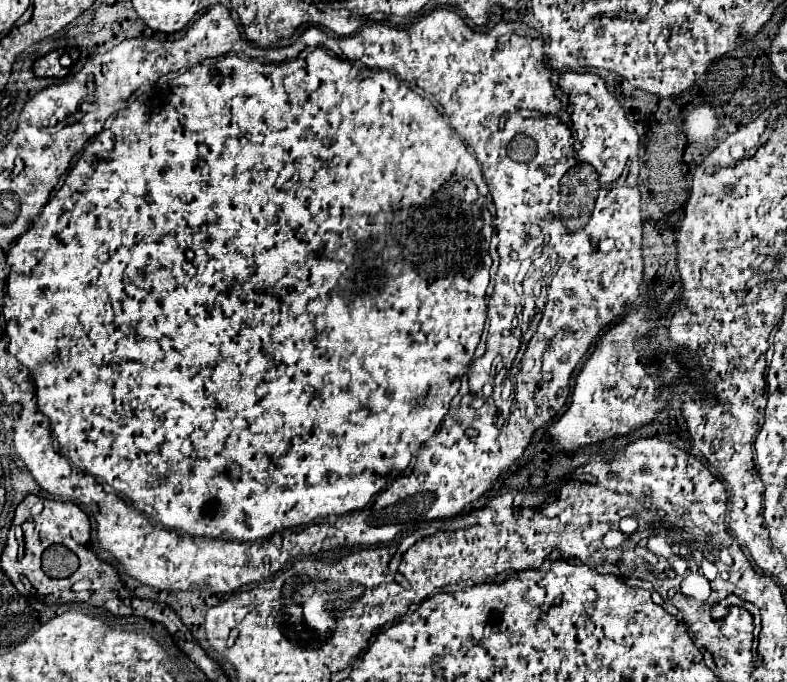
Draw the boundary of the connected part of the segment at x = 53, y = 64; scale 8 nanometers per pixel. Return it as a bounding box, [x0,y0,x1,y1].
[33,51,69,77]

